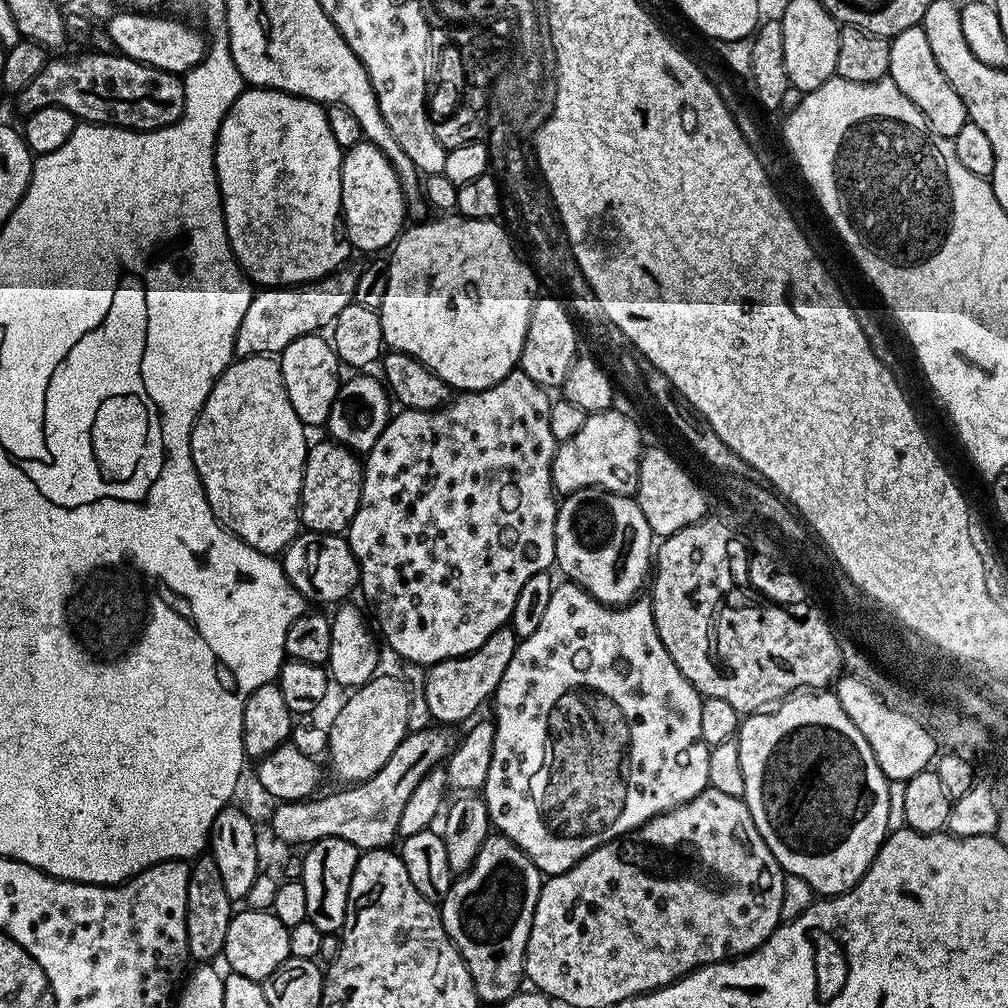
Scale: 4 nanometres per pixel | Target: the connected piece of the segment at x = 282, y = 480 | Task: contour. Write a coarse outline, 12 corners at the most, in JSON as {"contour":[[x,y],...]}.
{"contour":[[276,356],[214,382],[190,450],[217,520],[280,554],[310,447]]}

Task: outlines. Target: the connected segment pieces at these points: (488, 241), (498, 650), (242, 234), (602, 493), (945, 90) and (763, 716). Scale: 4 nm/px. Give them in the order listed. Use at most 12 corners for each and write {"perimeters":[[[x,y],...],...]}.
{"perimeters":[[[495,219],[390,249],[384,343],[449,389],[520,363],[536,276]],[[518,637],[427,669],[422,703],[444,724],[471,721],[502,682]],[[249,87],[216,135],[257,285],[349,263],[342,149],[314,100]],[[632,496],[556,510],[555,567],[603,604],[641,595],[654,533]],[[923,27],[890,40],[888,76],[940,136],[969,123]],[[835,691],[745,715],[744,805],[785,873],[837,896],[893,785]]]}

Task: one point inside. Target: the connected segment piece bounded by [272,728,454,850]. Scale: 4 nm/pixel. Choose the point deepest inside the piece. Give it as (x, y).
(366, 813)

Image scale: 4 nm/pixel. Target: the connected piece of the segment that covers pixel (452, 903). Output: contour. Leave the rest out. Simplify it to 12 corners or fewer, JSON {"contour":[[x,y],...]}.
{"contour":[[492,834],[439,905],[477,1001],[521,991],[542,873]]}

